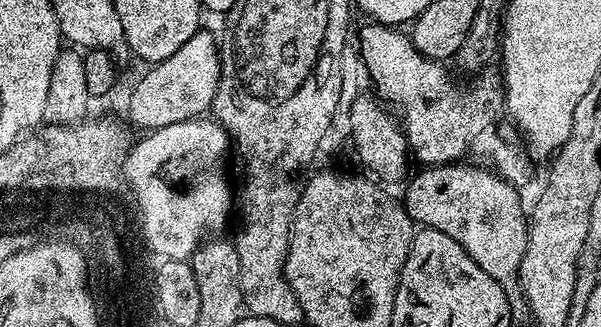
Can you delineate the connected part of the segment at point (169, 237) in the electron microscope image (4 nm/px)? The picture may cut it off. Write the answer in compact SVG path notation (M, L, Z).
M197 118L195 120L183 120L182 122L174 122L170 126L162 126L161 128L153 128L147 134L135 141L132 147L128 149L128 157L124 160L123 175L127 180L127 187L130 189L131 195L139 202L143 209L144 215L144 228L147 233L143 236L143 243L146 244L147 251L153 252L155 249L160 249L160 252L167 252L165 260L185 260L191 257L192 253L200 247L202 237L205 234L216 234L220 227L228 220L228 215L233 215L234 212L234 188L228 185L228 176L224 173L224 151L229 151L230 137L226 129L217 124L215 119L212 118Z

